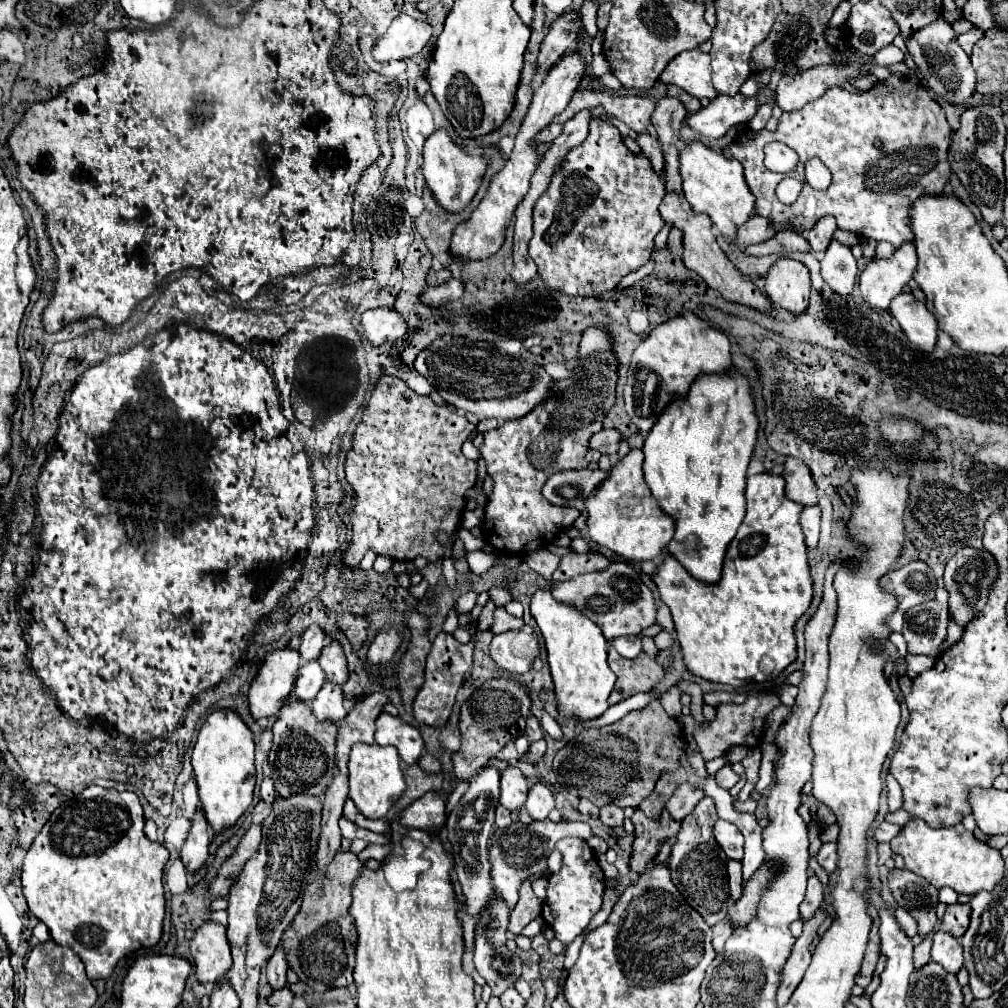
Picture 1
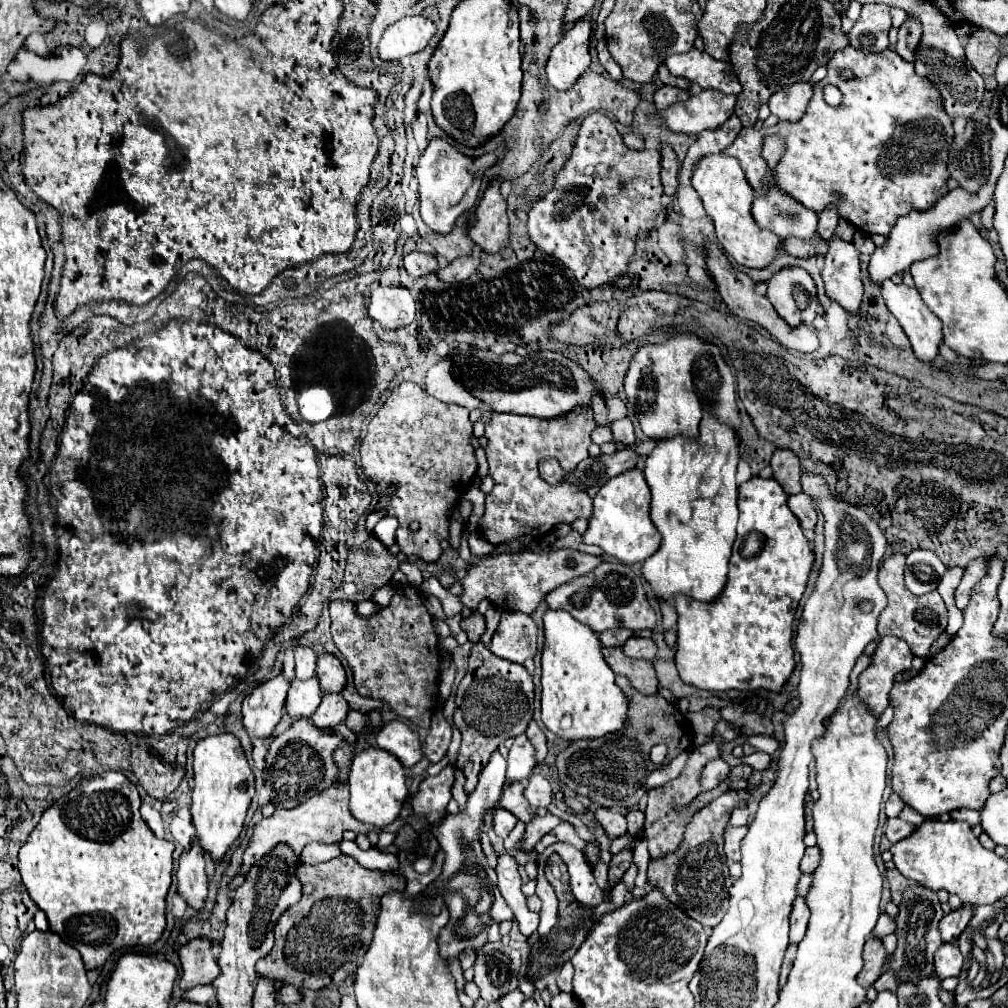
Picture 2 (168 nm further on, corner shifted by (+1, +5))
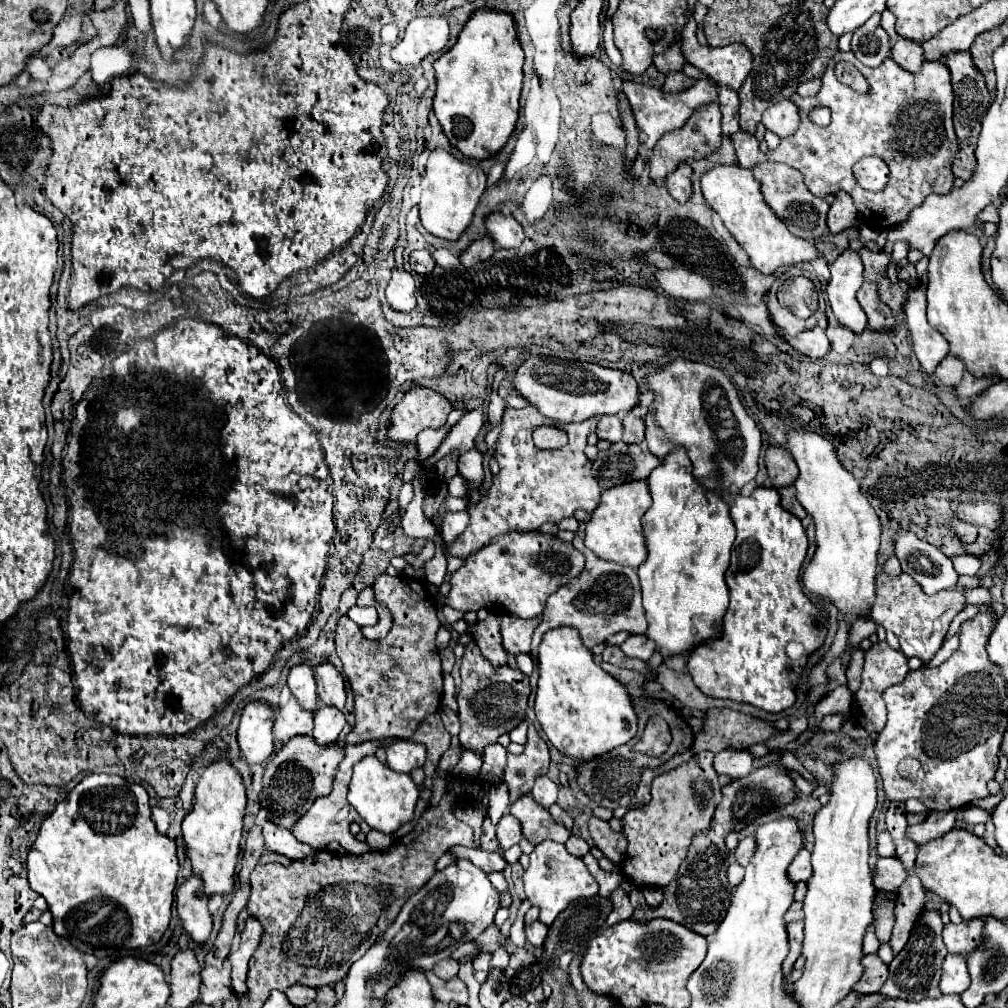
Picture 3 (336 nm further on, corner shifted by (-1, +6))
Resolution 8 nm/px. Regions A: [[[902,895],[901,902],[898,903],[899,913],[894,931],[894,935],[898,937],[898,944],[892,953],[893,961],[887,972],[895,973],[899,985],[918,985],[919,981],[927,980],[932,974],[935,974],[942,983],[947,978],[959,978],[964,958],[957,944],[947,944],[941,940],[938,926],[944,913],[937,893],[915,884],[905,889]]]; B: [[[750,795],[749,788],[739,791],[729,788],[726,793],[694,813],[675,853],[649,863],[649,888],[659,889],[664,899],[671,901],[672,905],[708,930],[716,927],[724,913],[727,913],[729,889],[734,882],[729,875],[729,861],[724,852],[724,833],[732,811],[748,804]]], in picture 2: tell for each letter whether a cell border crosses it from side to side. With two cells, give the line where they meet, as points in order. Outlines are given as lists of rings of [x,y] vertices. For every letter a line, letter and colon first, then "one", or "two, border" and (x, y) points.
A: two, border (944, 942), (934, 952), (934, 973)
B: one

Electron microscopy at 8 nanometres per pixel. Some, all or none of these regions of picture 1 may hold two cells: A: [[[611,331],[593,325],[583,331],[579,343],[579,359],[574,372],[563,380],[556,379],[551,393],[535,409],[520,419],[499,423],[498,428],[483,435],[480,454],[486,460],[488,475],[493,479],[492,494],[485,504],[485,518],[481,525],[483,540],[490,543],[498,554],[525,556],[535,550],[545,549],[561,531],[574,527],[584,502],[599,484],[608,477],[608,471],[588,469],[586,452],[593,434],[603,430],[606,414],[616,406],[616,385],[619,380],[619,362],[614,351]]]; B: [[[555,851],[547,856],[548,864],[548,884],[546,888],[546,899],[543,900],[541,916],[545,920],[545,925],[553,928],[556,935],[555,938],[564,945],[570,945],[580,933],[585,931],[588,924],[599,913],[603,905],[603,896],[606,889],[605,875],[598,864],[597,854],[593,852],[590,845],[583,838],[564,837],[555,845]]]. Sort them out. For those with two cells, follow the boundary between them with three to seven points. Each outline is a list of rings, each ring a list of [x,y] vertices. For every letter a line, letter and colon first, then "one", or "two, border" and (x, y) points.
A: two, border (587, 467), (554, 473), (541, 488), (543, 497), (552, 504), (574, 507), (579, 512)
B: two, border (556, 849), (562, 857), (561, 866), (556, 872), (548, 875)

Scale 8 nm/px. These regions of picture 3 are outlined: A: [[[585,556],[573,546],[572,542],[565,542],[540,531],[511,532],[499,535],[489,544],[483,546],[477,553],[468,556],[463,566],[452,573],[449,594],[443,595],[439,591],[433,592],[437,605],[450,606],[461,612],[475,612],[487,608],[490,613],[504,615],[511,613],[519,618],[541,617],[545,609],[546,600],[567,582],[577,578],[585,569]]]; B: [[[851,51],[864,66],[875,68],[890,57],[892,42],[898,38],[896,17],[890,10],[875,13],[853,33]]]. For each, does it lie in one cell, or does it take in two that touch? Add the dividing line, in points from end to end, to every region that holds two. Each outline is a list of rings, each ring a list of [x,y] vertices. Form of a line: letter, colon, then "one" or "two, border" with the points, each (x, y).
A: one
B: two, border (881, 13), (880, 26), (889, 36), (891, 42)

